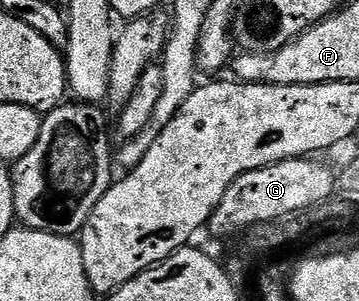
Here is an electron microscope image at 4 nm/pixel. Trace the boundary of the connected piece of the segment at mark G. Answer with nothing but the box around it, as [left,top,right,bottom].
[210,159,337,237]

